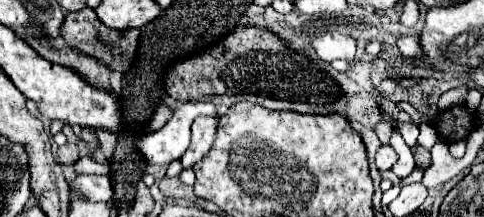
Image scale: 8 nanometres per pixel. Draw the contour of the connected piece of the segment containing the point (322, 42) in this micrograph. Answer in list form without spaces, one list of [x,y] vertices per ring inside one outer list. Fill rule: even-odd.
[[[327,32],[313,40],[313,50],[323,62],[353,60],[355,48],[357,48],[357,40],[341,32]]]

